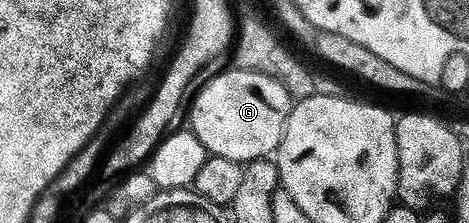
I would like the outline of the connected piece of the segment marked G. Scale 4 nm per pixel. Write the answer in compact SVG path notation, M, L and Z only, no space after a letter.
M239 68L216 74L196 94L187 125L211 156L226 156L241 164L267 158L282 140L290 109L288 89L258 70Z

